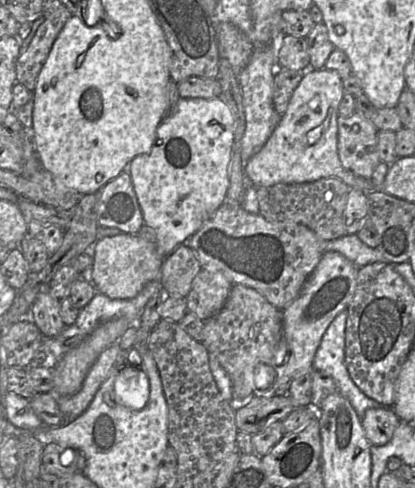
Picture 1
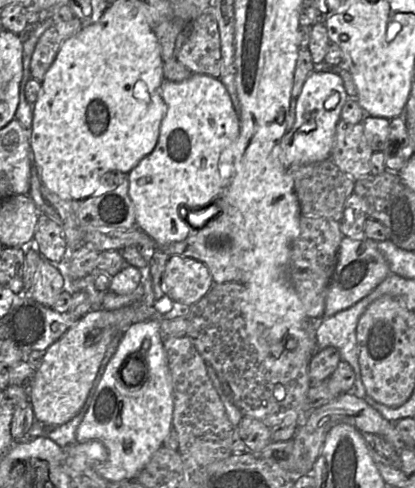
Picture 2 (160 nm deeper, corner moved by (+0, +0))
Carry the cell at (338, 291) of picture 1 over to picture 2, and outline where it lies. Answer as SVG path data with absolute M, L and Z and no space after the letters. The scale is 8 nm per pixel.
M344 236L341 244L340 244L340 248L339 248L339 253L338 253L338 258L337 258L337 263L328 287L328 292L326 295L326 300L325 300L325 310L324 310L324 314L322 318L327 318L327 317L331 317L334 314L336 314L339 311L345 310L351 306L353 306L354 304L356 304L357 302L359 302L361 299L363 299L364 297L366 297L367 295L369 295L381 282L383 282L390 274L390 268L389 268L389 264L386 260L386 258L384 257L384 255L377 249L376 247L376 243L380 242L380 241L374 241L368 238L365 238L363 240L356 240L356 239L352 239L349 237Z

